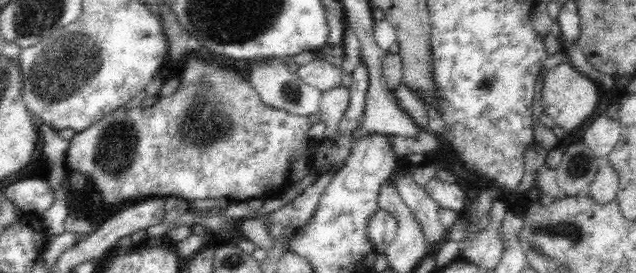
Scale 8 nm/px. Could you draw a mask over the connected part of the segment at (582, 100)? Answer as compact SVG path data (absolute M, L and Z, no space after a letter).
M567 61L553 67L544 77L541 90L543 114L553 118L553 121L565 133L571 133L581 127L597 109L599 105L600 88L584 73L581 73Z

